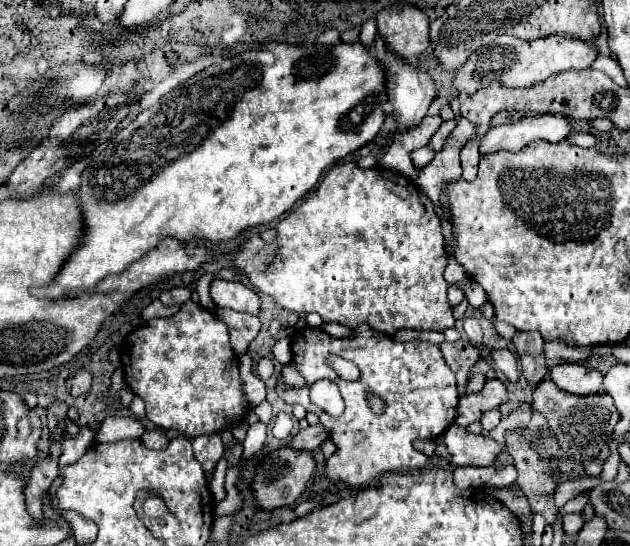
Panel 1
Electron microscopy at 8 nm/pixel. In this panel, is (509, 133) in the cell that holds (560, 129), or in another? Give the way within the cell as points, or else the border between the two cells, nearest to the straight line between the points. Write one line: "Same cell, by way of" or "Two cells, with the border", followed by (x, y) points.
Same cell, by way of (535, 129)

